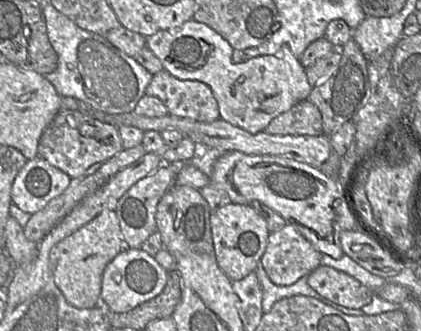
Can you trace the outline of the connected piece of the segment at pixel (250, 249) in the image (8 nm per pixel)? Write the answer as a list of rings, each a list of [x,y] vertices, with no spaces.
[[[229,203],[211,211],[210,225],[214,258],[222,272],[234,282],[255,271],[270,234],[262,216],[249,204]]]

